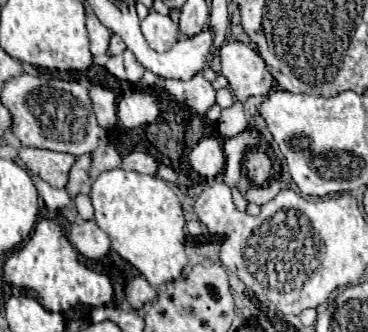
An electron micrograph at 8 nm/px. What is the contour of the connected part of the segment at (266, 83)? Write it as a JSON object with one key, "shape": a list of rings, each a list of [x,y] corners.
{"shape":[[[226,41],[220,49],[222,75],[228,79],[238,101],[248,97],[264,97],[272,89],[272,75],[262,57],[246,43]]]}

